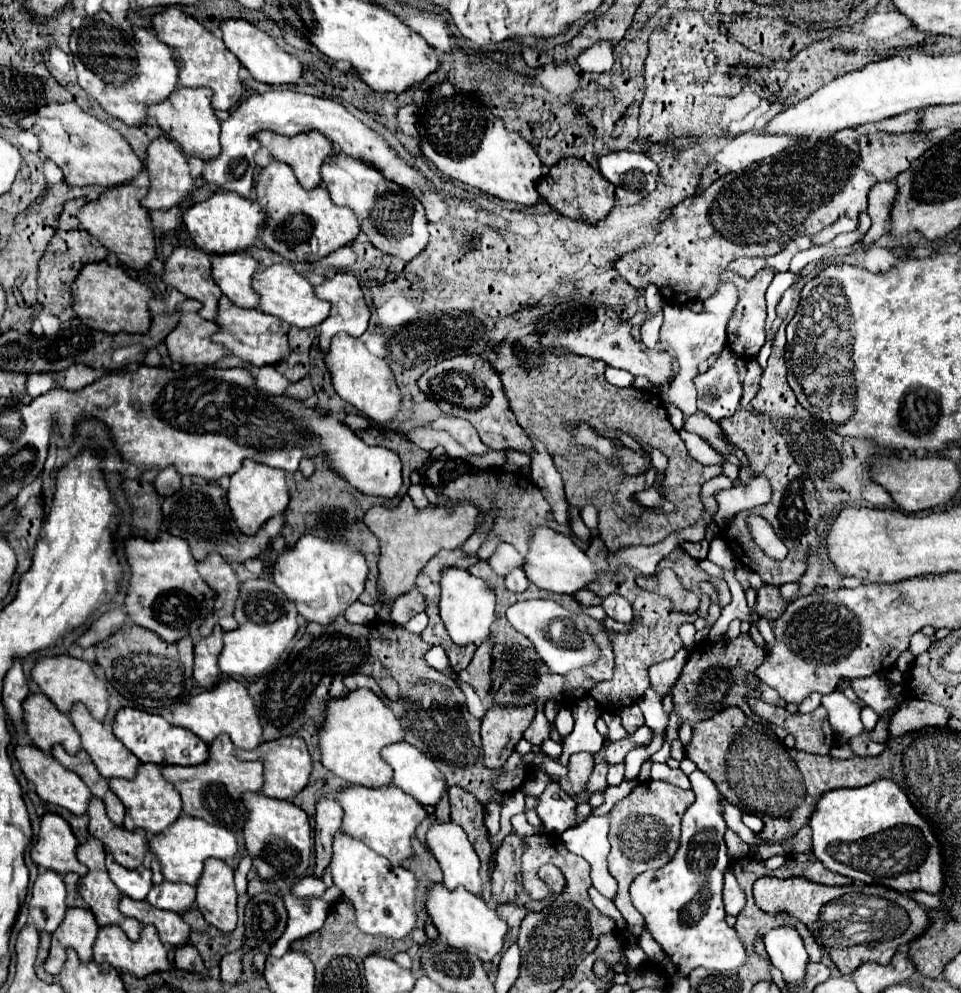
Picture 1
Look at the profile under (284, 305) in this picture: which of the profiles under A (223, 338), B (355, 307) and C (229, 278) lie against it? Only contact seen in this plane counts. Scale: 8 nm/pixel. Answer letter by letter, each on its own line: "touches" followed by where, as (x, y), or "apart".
A: touches (272, 316)
B: touches (324, 300)
C: touches (253, 288)

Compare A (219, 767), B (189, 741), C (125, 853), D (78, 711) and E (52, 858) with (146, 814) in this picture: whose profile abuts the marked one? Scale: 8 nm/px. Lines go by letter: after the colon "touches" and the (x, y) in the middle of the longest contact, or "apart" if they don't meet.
A: touches (173, 788)
B: touches (152, 762)
C: touches (135, 828)
D: touches (124, 777)
E: apart

